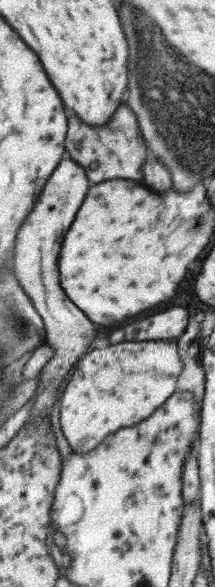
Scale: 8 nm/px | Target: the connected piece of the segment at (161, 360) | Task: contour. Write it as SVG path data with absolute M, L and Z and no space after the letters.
M172 339L140 342L140 346L138 342L122 341L108 345L108 348L102 348L102 350L88 352L86 356L79 358L75 365L76 369L70 376L60 398L59 425L71 452L78 452L78 454L94 450L118 428L124 428L148 418L156 406L164 404L166 398L177 390L176 378L182 370L176 340Z

